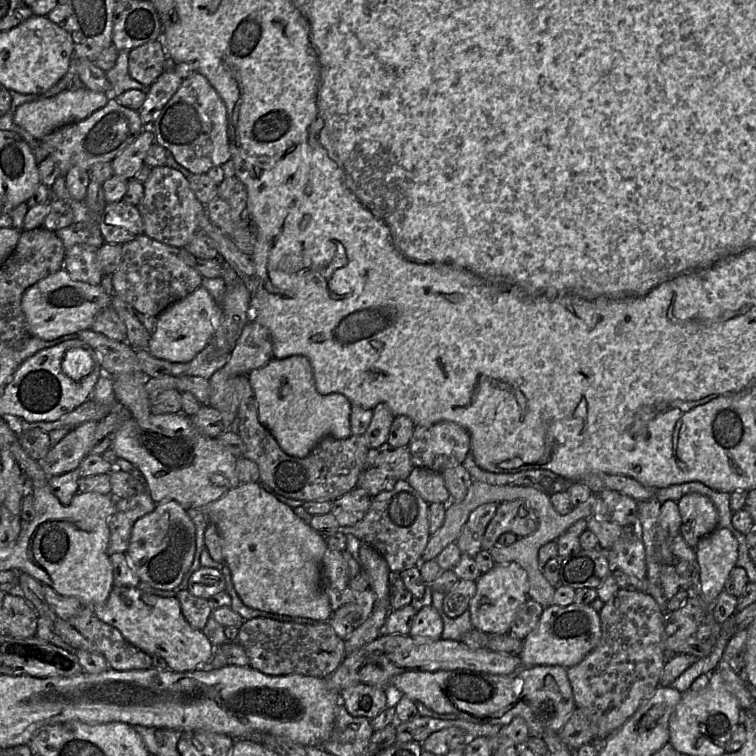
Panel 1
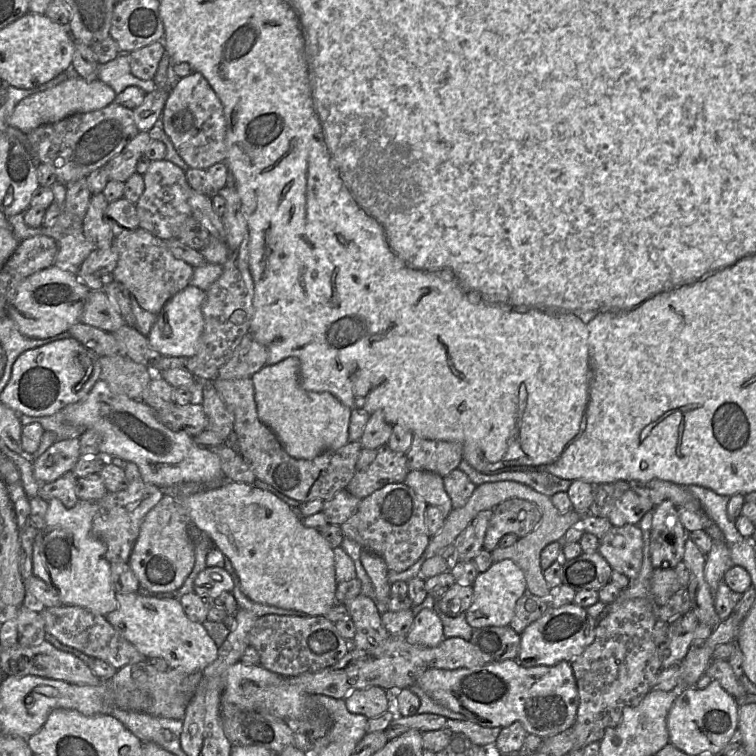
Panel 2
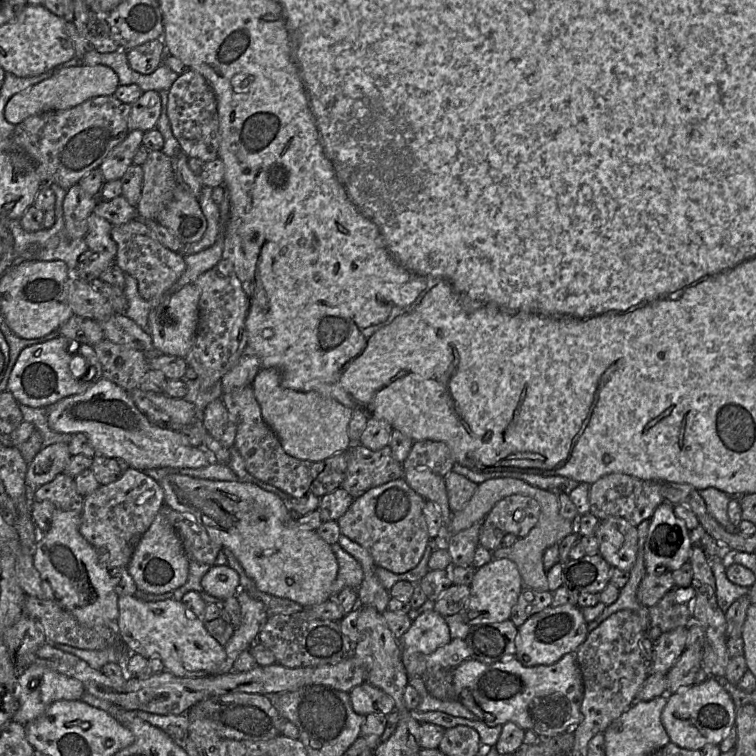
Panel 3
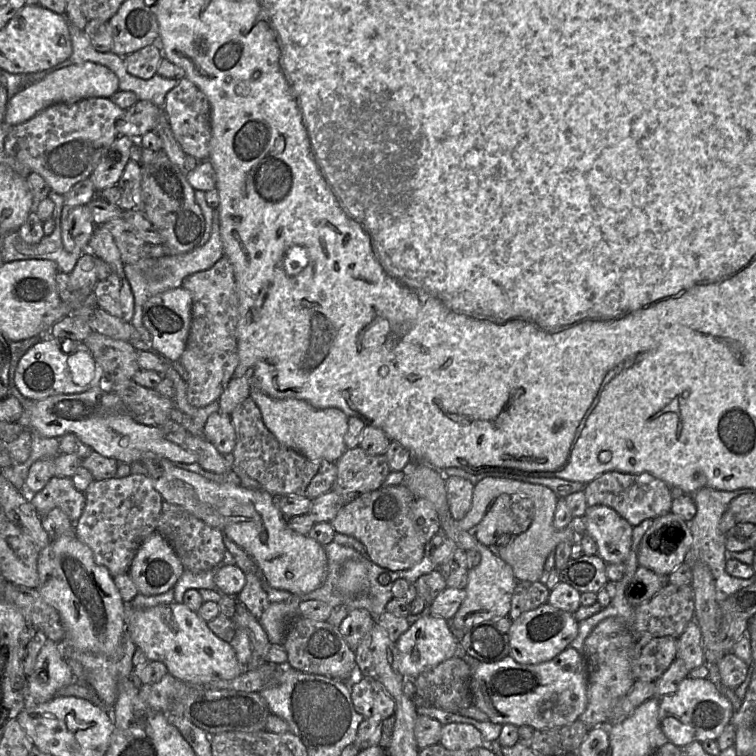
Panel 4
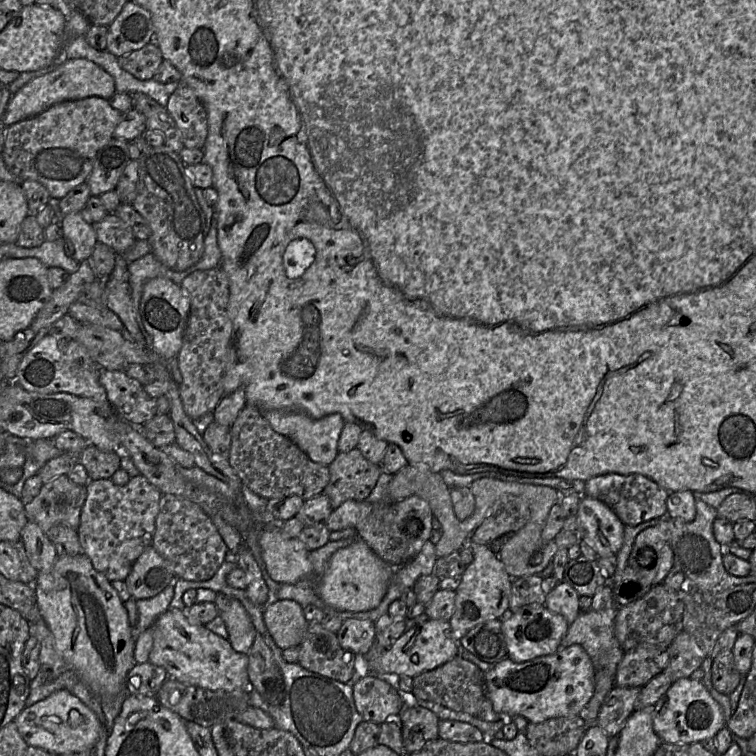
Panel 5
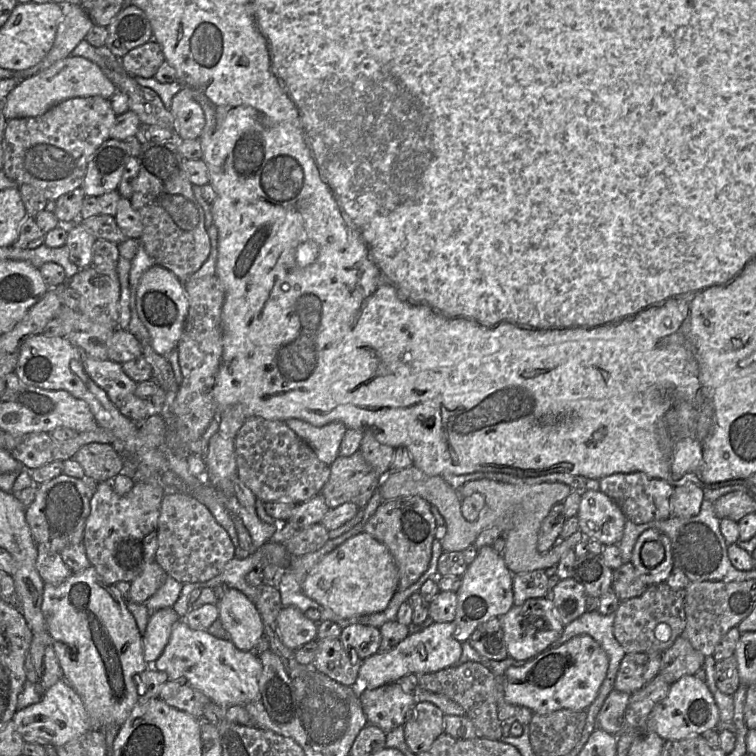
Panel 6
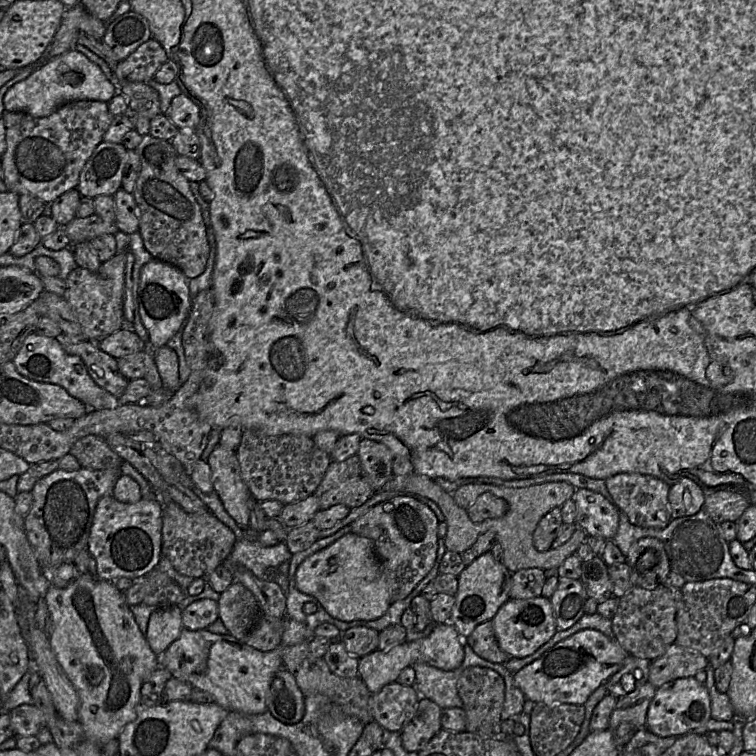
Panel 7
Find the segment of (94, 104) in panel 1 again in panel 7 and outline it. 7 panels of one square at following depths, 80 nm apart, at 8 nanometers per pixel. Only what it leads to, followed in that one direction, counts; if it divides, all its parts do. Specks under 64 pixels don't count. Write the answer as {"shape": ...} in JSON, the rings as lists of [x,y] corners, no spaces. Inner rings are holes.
{"shape":[[[76,50],[67,51],[45,63],[26,79],[8,89],[3,98],[5,111],[24,112],[35,118],[51,115],[61,106],[78,100],[108,102],[118,92],[98,65]]]}

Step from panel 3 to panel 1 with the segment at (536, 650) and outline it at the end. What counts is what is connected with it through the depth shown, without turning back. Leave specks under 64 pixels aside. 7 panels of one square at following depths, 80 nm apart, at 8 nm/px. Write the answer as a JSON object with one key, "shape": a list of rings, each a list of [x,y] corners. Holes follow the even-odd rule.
{"shape":[[[552,604],[544,609],[535,628],[523,639],[523,649],[519,658],[523,666],[560,665],[569,668],[591,652],[600,638],[599,613],[590,604]]]}

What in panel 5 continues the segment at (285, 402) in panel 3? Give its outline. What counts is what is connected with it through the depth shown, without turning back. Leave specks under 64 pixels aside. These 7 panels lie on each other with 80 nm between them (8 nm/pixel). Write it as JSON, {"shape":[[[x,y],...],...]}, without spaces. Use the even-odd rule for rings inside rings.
{"shape":[[[296,409],[261,410],[272,429],[295,443],[307,456],[316,463],[329,466],[338,451],[338,440],[345,420],[339,413],[326,415],[322,418],[312,418]]]}

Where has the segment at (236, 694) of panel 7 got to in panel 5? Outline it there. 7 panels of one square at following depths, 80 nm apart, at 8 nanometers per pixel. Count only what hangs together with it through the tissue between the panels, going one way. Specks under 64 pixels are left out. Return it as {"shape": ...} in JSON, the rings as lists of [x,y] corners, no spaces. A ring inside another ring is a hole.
{"shape":[[[277,600],[262,608],[264,623],[276,645],[283,650],[298,647],[309,626],[303,607],[294,600]],[[169,608],[153,623],[153,647],[149,655],[149,661],[166,669],[168,678],[182,683],[206,688],[210,690],[250,690],[253,686],[248,675],[248,655],[236,652],[229,640],[208,630],[205,625],[192,624],[184,611],[177,608]]]}

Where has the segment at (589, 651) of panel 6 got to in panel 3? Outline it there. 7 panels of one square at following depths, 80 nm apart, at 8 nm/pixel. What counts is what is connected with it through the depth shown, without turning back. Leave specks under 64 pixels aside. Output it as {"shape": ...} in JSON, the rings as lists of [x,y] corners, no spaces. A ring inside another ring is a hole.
{"shape":[[[575,652],[564,654],[553,664],[532,667],[525,667],[515,656],[504,656],[492,664],[470,658],[453,669],[453,685],[457,700],[488,726],[514,722],[524,730],[534,731],[539,737],[550,737],[572,730],[581,720],[583,681]]]}

